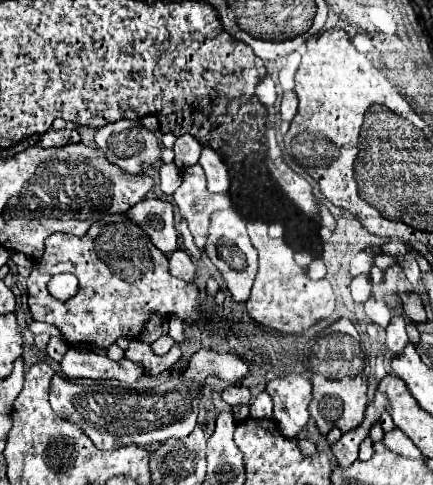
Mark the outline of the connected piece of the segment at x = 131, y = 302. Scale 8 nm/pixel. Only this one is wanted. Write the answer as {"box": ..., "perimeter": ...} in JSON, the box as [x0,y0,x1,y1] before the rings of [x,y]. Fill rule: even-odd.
{"box":[28,214,218,350],"perimeter":[[[124,214],[118,222],[96,222],[82,238],[72,234],[48,236],[46,252],[36,262],[38,266],[28,276],[28,308],[34,320],[56,326],[68,346],[80,344],[84,350],[94,350],[110,348],[120,336],[138,340],[150,314],[176,314],[188,326],[198,326],[204,320],[208,334],[218,334],[210,326],[212,314],[202,308],[196,284],[174,278],[166,254],[146,238],[142,228],[128,222]],[[60,272],[70,272],[78,278],[78,292],[66,302],[52,298],[46,288],[48,280]]]}

